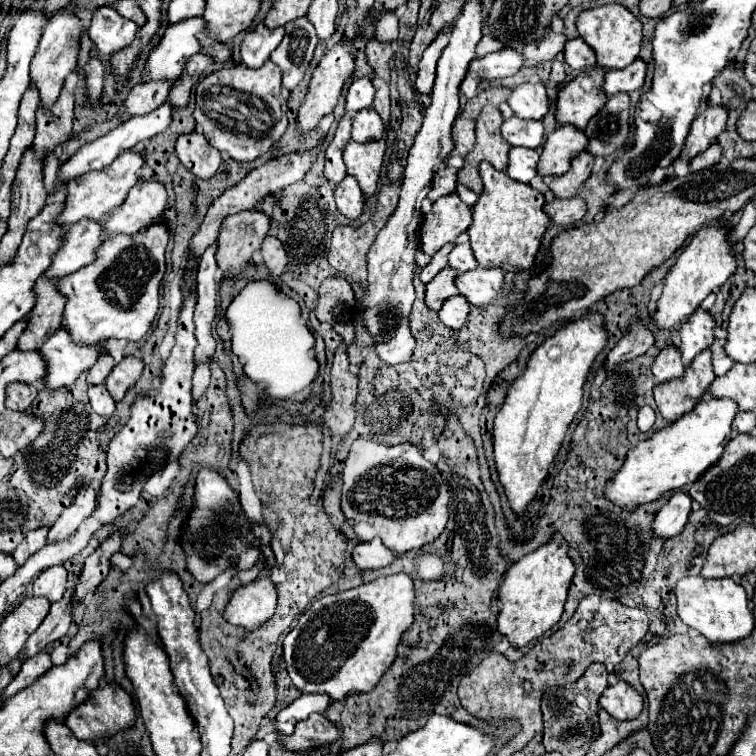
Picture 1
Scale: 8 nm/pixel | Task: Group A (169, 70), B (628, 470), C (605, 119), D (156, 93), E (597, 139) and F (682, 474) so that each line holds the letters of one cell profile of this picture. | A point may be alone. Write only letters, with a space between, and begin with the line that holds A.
A
B F
C E
D

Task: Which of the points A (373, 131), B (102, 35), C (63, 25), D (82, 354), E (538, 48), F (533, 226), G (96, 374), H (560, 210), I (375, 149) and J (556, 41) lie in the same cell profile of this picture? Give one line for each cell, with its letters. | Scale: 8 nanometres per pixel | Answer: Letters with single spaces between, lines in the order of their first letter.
A
B
C
D
E J
F
G
H
I

